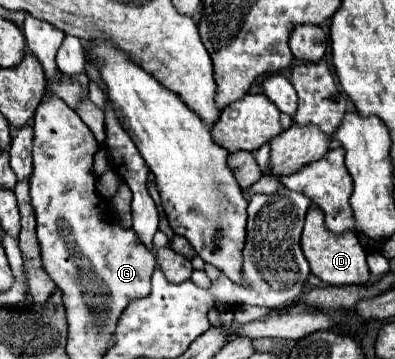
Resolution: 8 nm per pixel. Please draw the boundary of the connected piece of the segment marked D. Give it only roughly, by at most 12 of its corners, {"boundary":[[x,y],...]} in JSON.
{"boundary":[[310,206],[302,250],[330,286],[368,284],[366,250]]}

